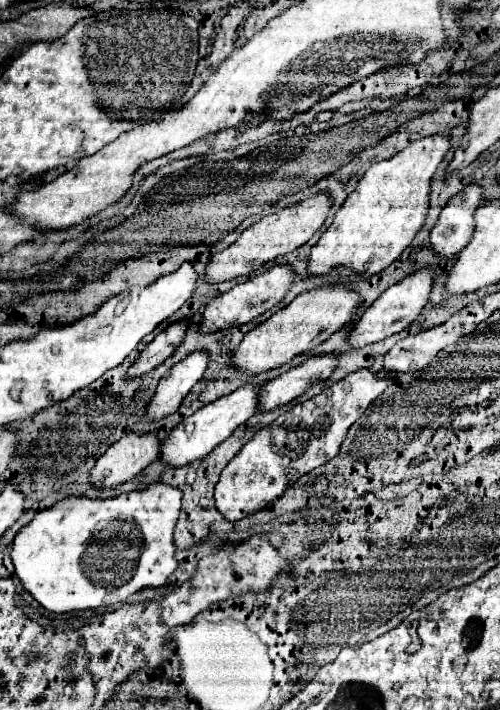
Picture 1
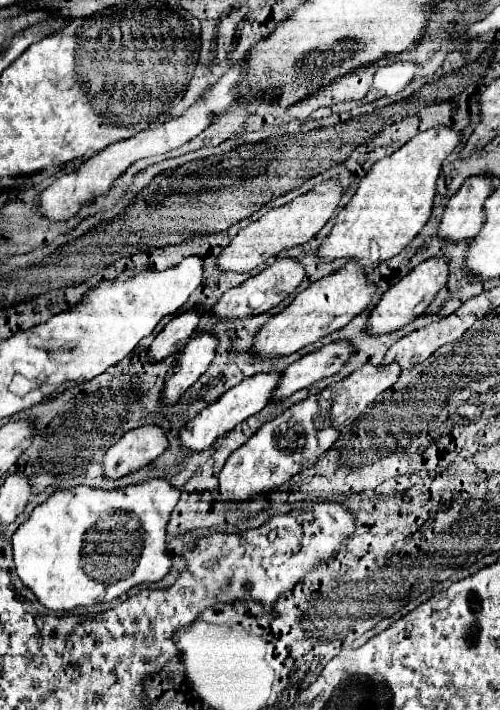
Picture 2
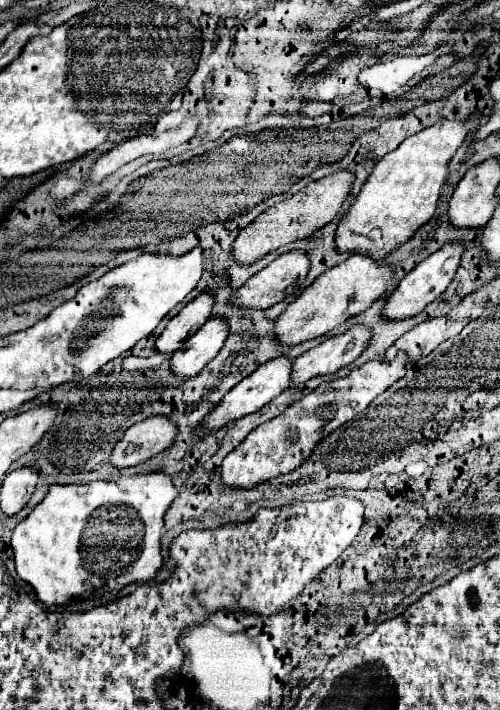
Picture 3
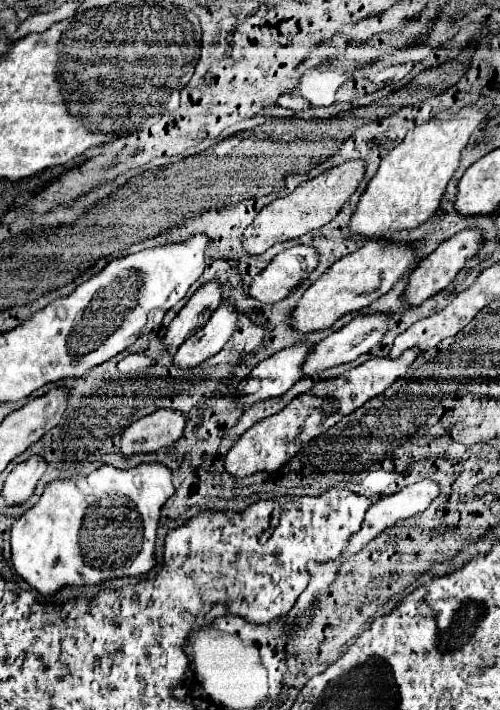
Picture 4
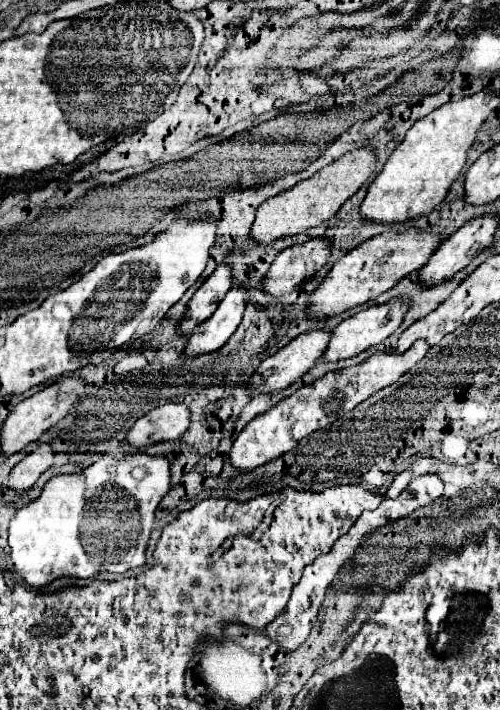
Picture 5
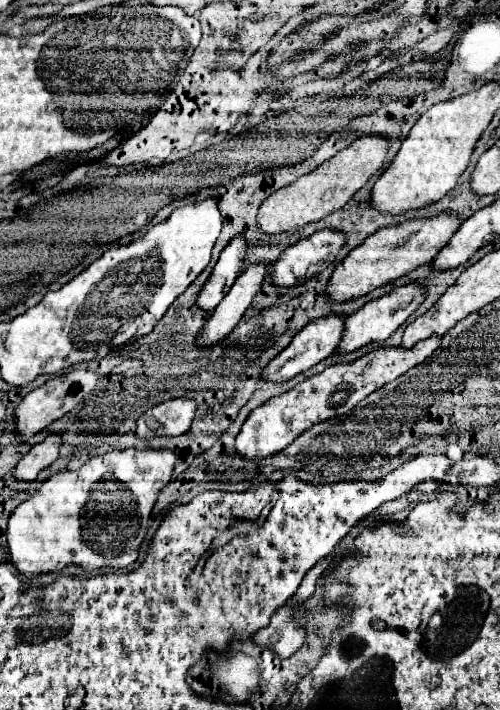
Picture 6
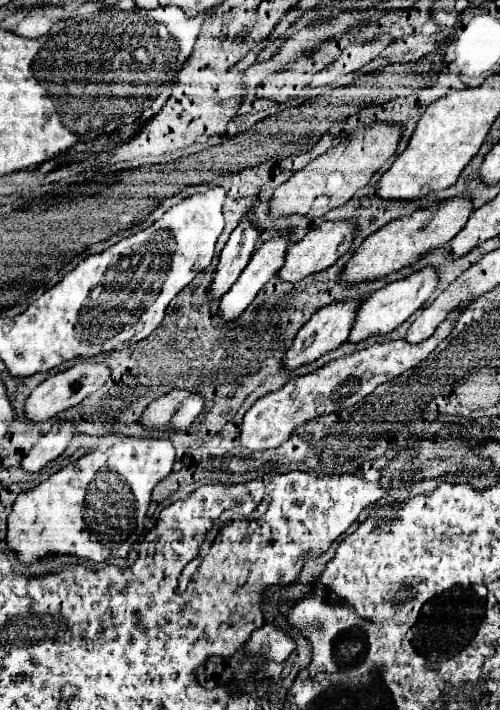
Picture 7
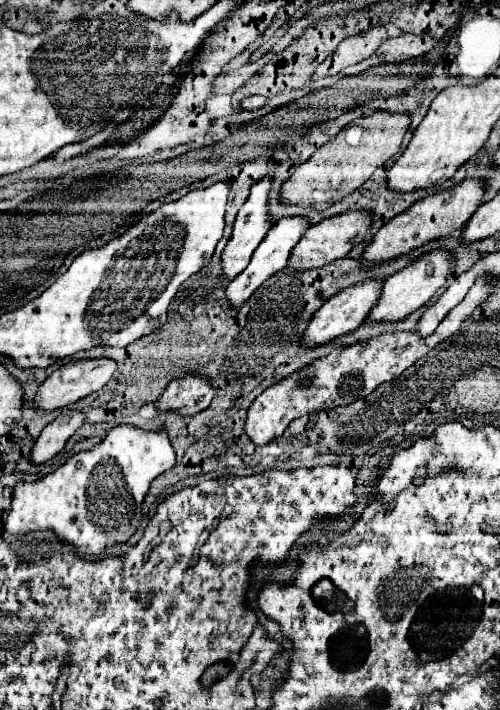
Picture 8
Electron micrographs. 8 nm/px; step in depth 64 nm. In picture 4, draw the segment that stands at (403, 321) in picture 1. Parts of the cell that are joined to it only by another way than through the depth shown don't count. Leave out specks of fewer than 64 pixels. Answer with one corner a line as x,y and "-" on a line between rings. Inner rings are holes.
462,230
462,232
454,234
452,238
448,238
446,242
442,242
430,256
426,256
412,270
408,284
406,284
406,290
402,294
404,306
420,306
424,300
442,292
456,278
456,274
466,266
466,262
478,254
480,248
482,248
482,232
480,230

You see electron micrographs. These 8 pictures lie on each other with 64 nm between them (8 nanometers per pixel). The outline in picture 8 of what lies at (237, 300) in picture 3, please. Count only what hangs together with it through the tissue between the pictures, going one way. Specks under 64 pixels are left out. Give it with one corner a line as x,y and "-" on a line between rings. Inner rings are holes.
348,210
340,216
332,216
328,220
322,220
314,226
310,226
304,236
300,238
300,242
294,246
292,256
288,260
288,268
290,272
304,272
308,268
322,268
326,264
330,264
332,260
344,258
354,246
358,246
360,242
364,242
366,232
370,232
370,214
368,212
358,212
358,210

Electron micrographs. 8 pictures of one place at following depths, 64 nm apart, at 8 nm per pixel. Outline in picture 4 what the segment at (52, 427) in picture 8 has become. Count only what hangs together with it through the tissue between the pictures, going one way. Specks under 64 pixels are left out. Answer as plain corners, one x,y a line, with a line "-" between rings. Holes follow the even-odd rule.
32,456
30,460
16,464
16,468
8,474
2,490
2,498
6,506
24,504
32,494
40,480
40,476
46,472
48,464
40,456

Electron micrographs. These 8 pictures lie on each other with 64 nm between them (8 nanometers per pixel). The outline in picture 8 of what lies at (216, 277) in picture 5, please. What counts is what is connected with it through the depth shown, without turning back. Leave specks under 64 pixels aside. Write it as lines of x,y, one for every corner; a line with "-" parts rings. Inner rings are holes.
256,182
250,190
248,200
240,208
234,232
222,252
222,274
224,284
234,280
250,262
252,252
264,240
266,232
272,228
268,220
268,182

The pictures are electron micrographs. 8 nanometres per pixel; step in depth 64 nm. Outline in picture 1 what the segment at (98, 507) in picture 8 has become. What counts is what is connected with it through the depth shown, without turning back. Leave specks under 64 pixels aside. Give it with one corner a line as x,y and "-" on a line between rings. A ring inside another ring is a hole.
150,484
150,488
142,490
142,492
130,492
130,494
120,494
118,498
110,498
110,500
88,500
88,498
66,498
62,502
58,502
54,508
36,512
34,520
30,524
26,524
14,538
12,542
12,562
16,566
16,576
20,578
22,586
48,610
54,614
64,614
64,612
72,612
72,610
88,610
88,608
100,608
100,606
114,606
114,604
124,604
128,600
128,596
132,596
138,590
144,588
160,588
166,584
168,576
178,568
178,560
176,560
176,546
174,546
174,528
180,516
180,504
182,500
182,492
178,488
172,488
168,484

